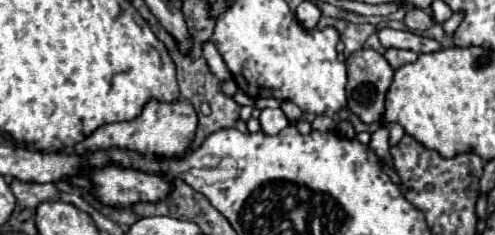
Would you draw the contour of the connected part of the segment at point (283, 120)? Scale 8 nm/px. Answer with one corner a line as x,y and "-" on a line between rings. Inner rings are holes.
265,108
265,110
261,110
259,122
261,122
263,132
269,134
269,136
275,136
275,134
279,134
285,126
289,126
289,120
287,120
287,116
283,114
281,108

